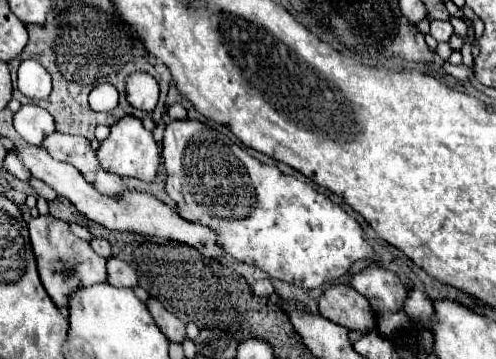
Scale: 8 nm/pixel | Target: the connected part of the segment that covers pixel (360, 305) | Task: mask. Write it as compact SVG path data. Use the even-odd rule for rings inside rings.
M331 285L319 297L319 315L339 323L347 329L371 331L375 329L375 315L369 301L351 285Z

